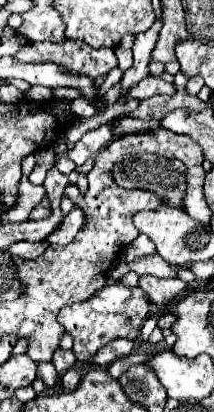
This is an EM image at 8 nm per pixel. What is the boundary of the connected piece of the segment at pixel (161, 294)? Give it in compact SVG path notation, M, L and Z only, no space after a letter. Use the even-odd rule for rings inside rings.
M144 275L144 277L140 277L140 287L150 295L150 301L154 305L164 307L164 305L172 303L174 299L178 299L180 295L184 295L184 291L188 289L188 283L184 283L178 277L158 279L152 275Z

